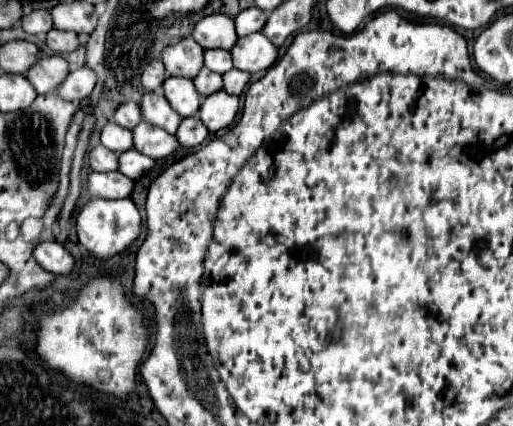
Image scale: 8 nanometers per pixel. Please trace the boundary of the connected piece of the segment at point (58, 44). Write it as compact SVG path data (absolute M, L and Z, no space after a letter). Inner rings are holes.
M50 29L46 33L46 45L56 53L70 53L80 45L80 41L78 41L78 35L72 31Z

